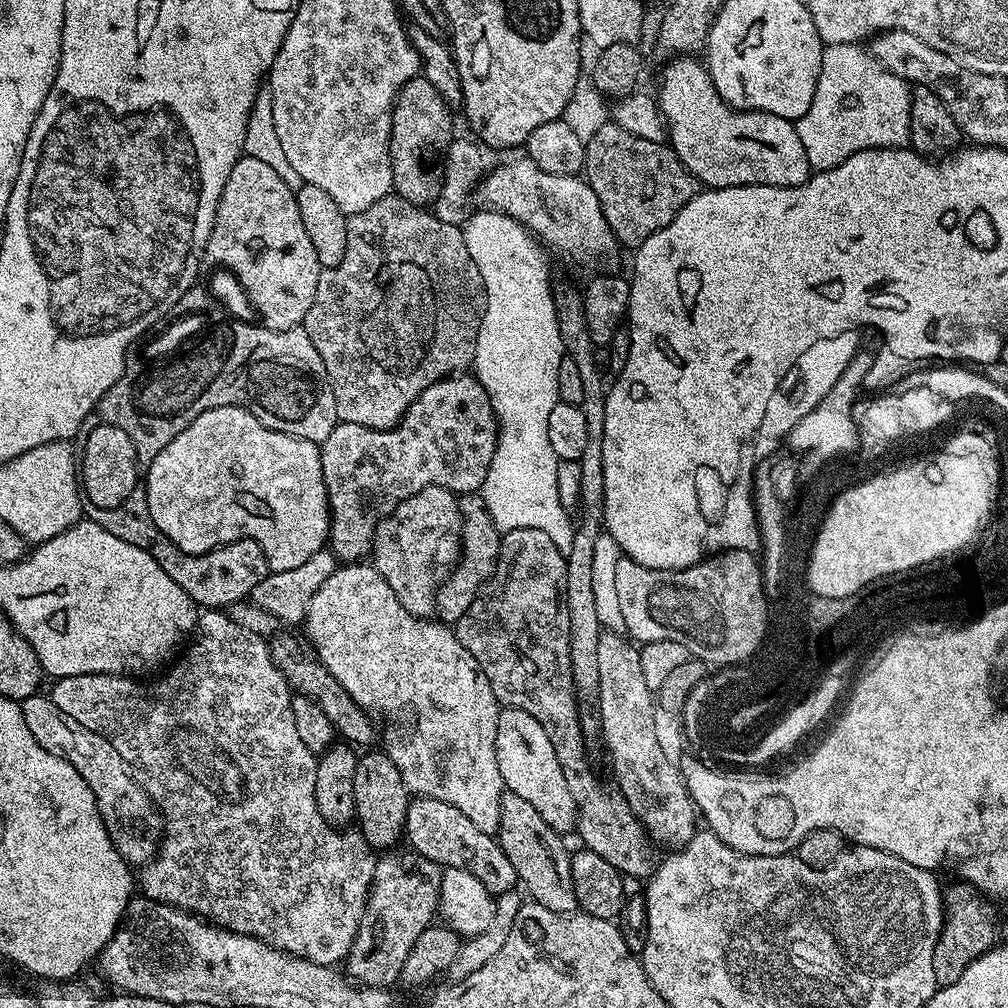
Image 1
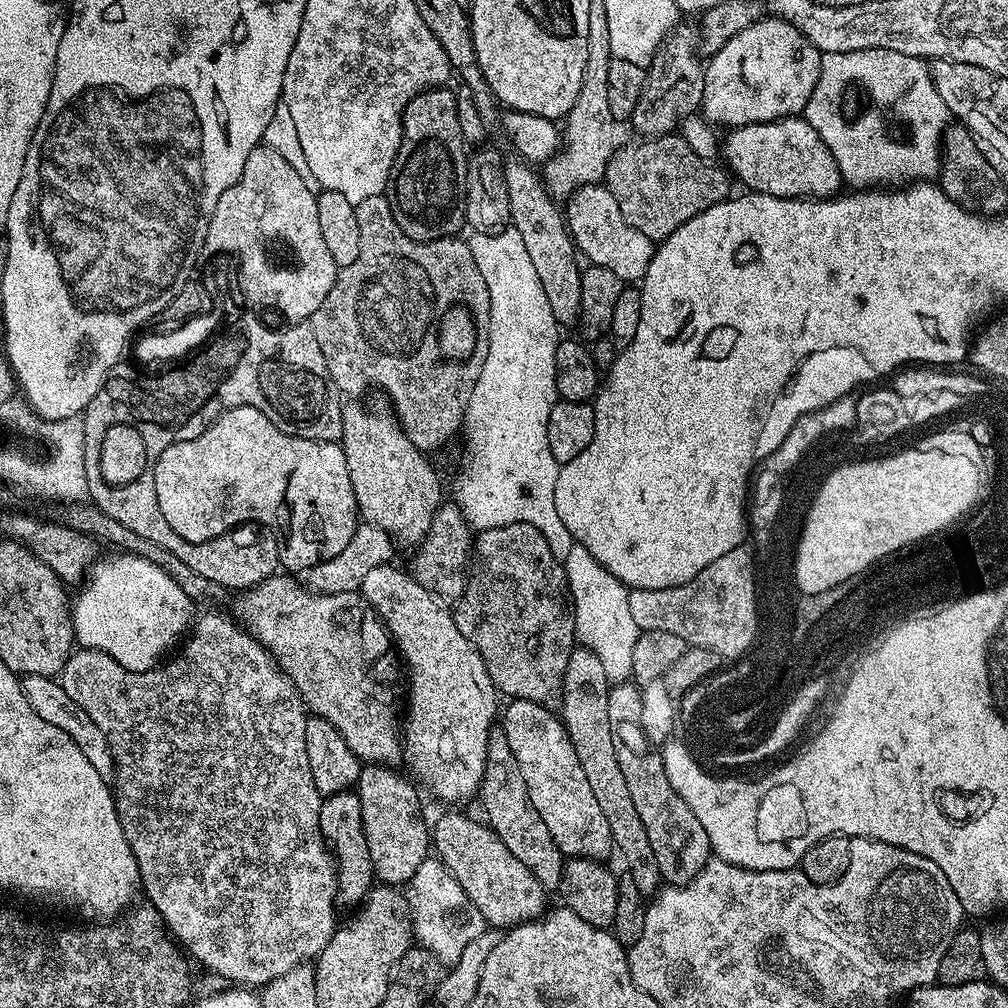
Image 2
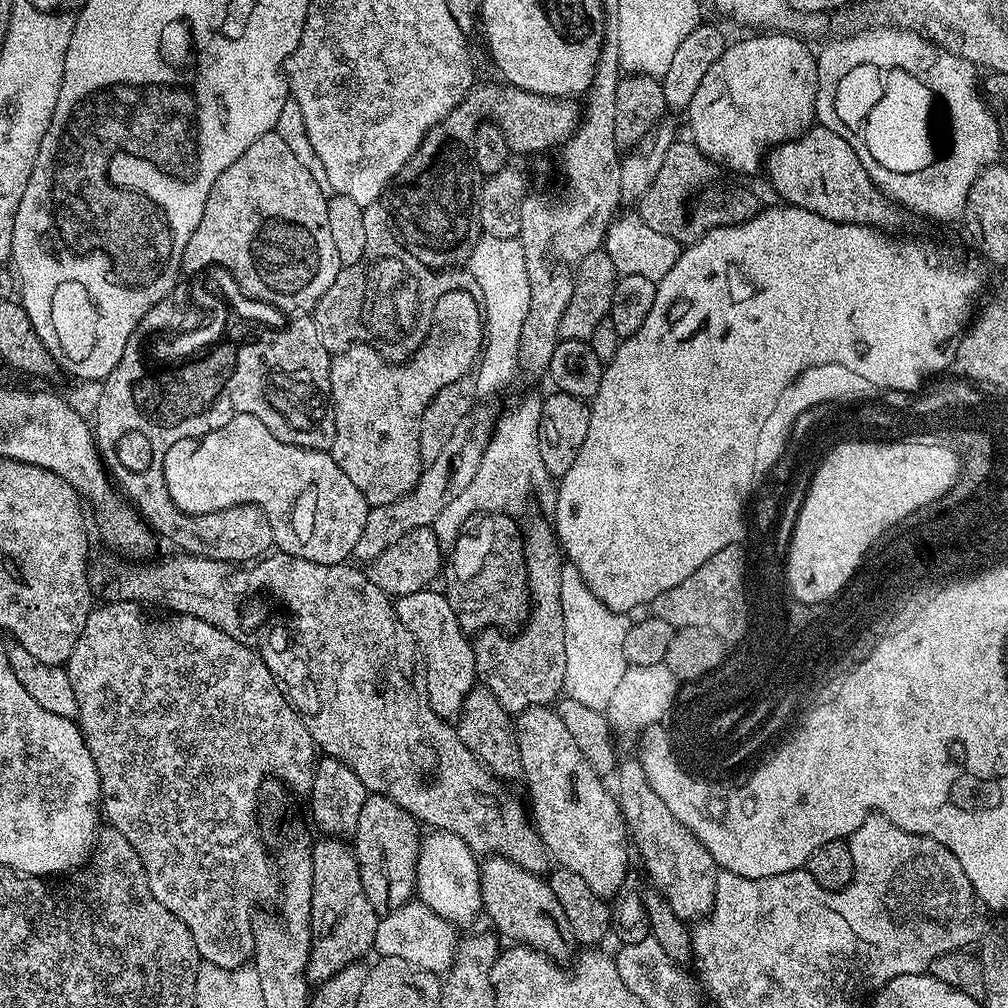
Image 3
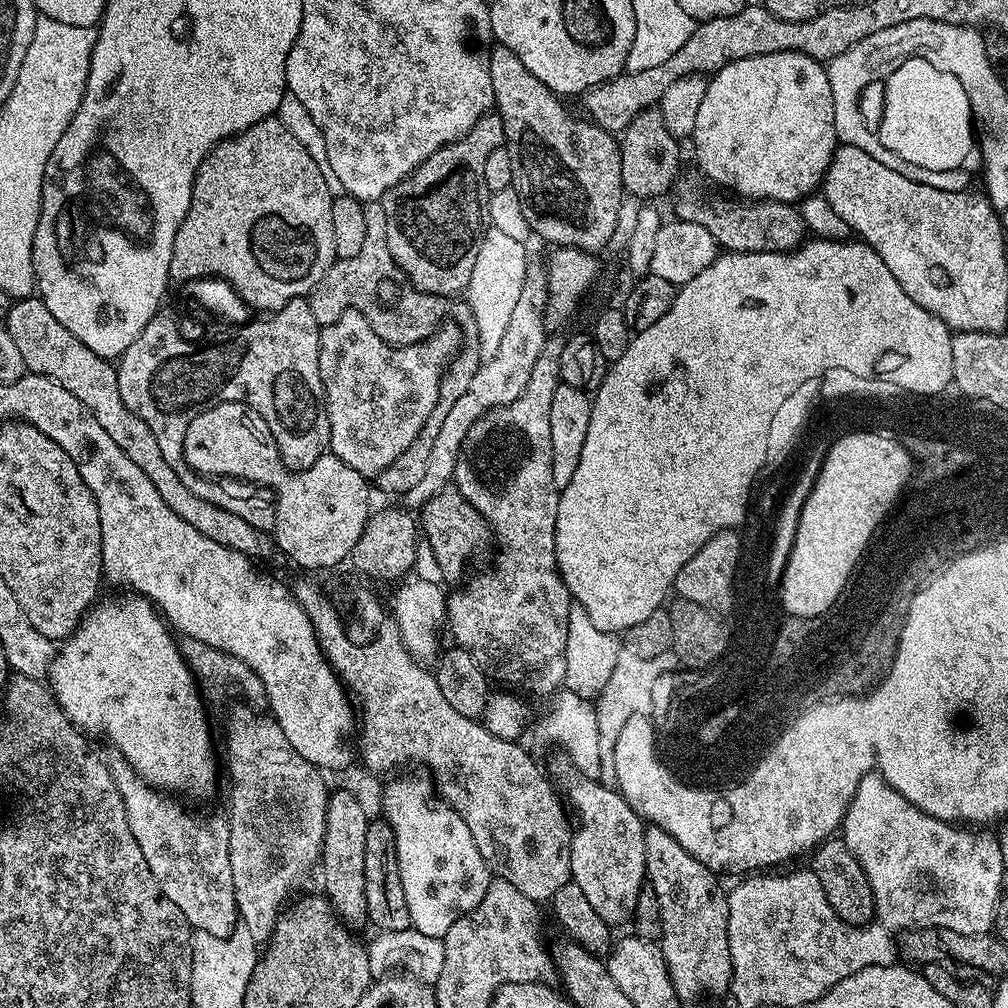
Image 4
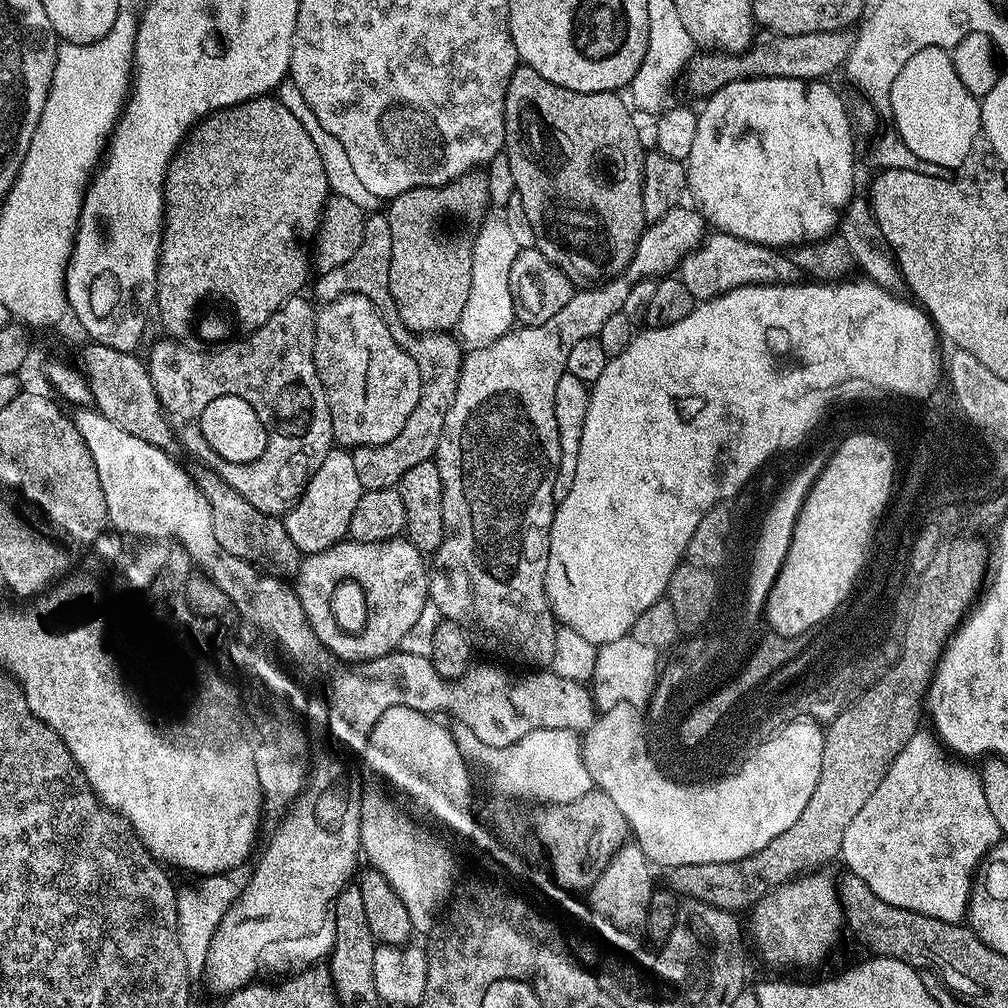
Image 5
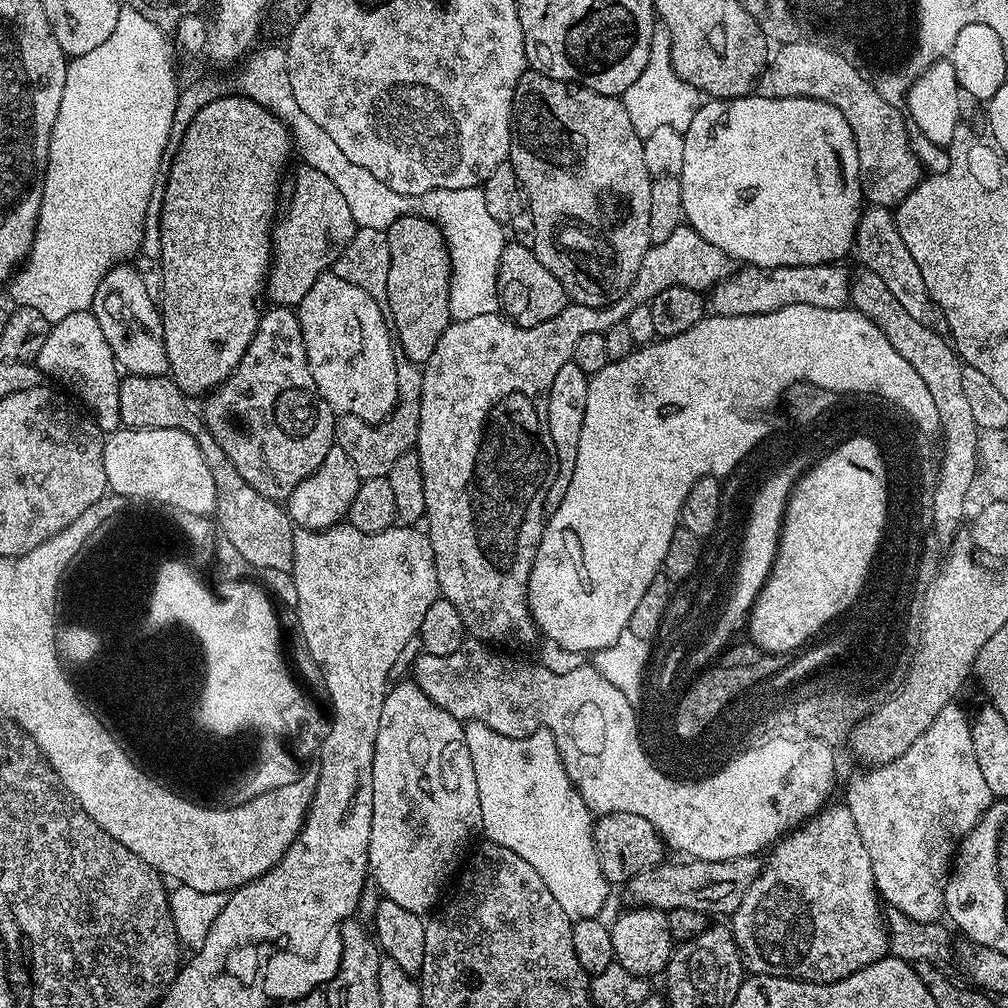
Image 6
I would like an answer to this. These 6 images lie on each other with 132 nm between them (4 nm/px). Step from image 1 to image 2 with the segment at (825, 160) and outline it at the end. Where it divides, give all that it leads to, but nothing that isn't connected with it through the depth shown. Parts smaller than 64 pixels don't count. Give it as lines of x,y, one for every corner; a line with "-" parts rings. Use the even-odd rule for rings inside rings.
881,48
823,53
818,86
814,86
814,94
810,94
810,102
806,102
802,116
814,130
818,130
822,142
834,156
834,162
838,162
841,181
845,185
852,184
848,186
853,189
924,182
940,171
942,137
950,123
950,113
946,102
942,102
942,94
938,94
934,86
931,67
921,57
-
850,80
866,84
866,89
862,86
862,90
872,92
872,100
876,100
880,108
892,108
892,112
908,124
908,132
912,132
908,144
892,144
892,140
884,136
884,120
880,120
880,112
872,108
872,112
864,116
864,100
859,100
860,109
853,117
841,113
840,92

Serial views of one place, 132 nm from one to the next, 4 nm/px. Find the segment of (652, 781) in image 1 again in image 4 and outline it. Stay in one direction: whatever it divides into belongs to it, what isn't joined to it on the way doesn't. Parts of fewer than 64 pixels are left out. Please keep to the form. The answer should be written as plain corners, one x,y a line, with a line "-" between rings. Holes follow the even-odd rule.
660,828
644,829
646,842
646,880
658,898
662,914
659,938
662,958
668,967
678,998
691,1002
703,992
720,996
732,987
730,938
728,937
728,892
720,885
721,877

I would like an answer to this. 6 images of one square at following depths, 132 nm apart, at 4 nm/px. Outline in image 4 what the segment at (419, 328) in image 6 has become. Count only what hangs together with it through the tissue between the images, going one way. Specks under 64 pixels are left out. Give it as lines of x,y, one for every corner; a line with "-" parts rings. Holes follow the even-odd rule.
495,114
483,116
462,139
430,154
426,162
402,178
402,182
395,184
382,198
386,210
386,246
390,246
394,262
408,275
408,281
419,292
456,298
467,289
486,231
486,205
490,195
484,184
486,158
502,147
504,131
500,117

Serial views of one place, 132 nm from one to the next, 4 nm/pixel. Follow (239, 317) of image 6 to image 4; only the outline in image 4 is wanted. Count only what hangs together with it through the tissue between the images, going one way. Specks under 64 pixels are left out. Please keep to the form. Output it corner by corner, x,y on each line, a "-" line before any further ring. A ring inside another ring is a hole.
269,118
258,122
254,126
250,126
246,130
242,130
236,136
230,137
228,140
222,141
213,148
212,153
201,162
196,171
194,178
194,186
192,187
192,197
190,198
190,210
186,214
186,218
182,222
182,226
178,228
178,234
174,236
174,254
170,254
170,277
173,281
185,282
189,280
199,280
201,277
215,277
218,280
224,280
233,290
244,300
249,309
268,308
264,310
275,310
286,306
286,302
291,300
298,300
307,297
315,288
316,283
326,274
326,270
330,270
330,266
336,263
338,257
336,254
336,247
334,246
334,214
332,213
332,201
334,193
326,186
326,178
322,174
322,170
318,170
318,162
314,162
314,158
310,158
310,154
306,154
306,146
302,146
302,142
298,142
298,138
294,138
294,134
290,134
290,130
286,130
286,126
279,118

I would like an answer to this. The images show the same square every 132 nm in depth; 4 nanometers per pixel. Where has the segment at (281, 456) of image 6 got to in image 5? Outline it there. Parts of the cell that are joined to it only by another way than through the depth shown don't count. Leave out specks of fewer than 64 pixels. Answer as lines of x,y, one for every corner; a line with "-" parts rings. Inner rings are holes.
297,294
290,297
286,302
282,302
282,306
274,314
270,314
270,318
266,318
266,322
262,322
262,326
251,329
247,333
248,336
245,340
236,340
233,344
231,342
221,343
219,346
209,347
207,350
202,350
202,358
206,358
210,362
210,366
204,368
204,364
200,364
198,360
198,366
188,366
188,370
174,370
174,374
167,372
166,374
158,374
154,366
148,366
148,373
154,374
152,382
154,384
154,390
158,394
160,399
160,405
164,407
164,411
168,417
168,423
172,425
172,430
175,439
180,439
180,444
188,452
205,452
209,451
206,438
202,438
202,430
200,429
200,416
202,410
206,410
206,406
210,406
210,402
214,402
214,398
222,398
223,396
237,396
238,398
246,398
246,402
250,402
250,406
254,408
254,413
258,414
258,418
261,419
262,425
265,426
266,434
268,435
268,441
266,442
266,448
304,448
304,452
308,452
308,456
312,456
312,460
320,460
320,456
326,458
326,454
334,447
334,441
332,439
332,419
330,418
330,406
328,405
328,399
326,398
326,390
322,386
320,381
320,375
316,369
316,363
314,362
314,338
316,337
316,314
317,309
312,308
313,301
307,300
304,294

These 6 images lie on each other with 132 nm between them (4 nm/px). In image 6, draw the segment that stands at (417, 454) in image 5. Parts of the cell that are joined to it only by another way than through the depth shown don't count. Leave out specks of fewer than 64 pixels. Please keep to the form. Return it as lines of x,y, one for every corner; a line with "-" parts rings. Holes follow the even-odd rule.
413,363
397,367
396,373
398,374
400,397
396,399
396,408
387,420
381,424
367,424
362,422
362,418
340,416
336,421
335,447
346,450
346,458
350,458
350,462
354,462
354,470
358,470
361,480
387,476
390,466
394,466
394,462
398,462
398,458
402,458
402,454
413,451
416,447
424,373
421,365

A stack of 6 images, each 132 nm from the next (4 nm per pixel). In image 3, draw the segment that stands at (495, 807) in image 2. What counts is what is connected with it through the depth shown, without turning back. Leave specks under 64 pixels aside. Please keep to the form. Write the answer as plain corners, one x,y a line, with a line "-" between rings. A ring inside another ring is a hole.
477,686
466,694
455,729
465,746
476,755
476,759
493,776
504,782
509,782
508,780
519,781
521,779
516,725
513,717
502,706
502,702
498,702
498,698
494,698
494,694
490,694
488,688

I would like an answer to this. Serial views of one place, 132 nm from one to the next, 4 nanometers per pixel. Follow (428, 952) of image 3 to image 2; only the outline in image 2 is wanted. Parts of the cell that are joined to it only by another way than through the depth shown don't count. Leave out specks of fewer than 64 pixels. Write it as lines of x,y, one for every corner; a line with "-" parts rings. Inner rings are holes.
429,858
414,870
414,878
406,885
408,906
412,917
412,934
415,943
426,952
431,952
441,964
450,966
462,958
462,950
486,931
486,925
478,906
466,898
466,890
450,874
442,861

